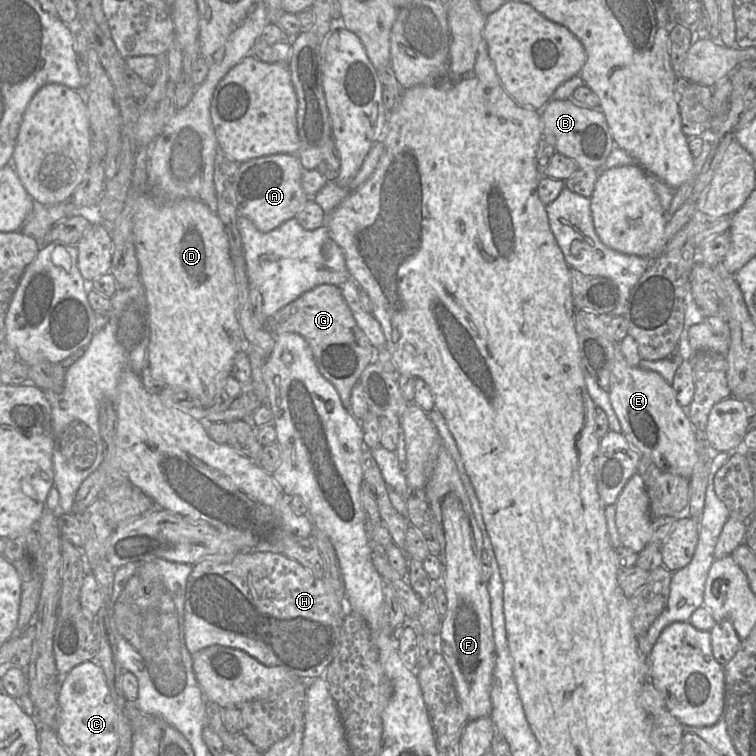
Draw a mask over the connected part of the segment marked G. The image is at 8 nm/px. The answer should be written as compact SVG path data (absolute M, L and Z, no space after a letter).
M322 284L305 292L269 320L269 330L274 335L294 332L307 341L318 370L335 387L343 407L352 415L352 389L365 368L374 361L376 349L357 325L340 287Z

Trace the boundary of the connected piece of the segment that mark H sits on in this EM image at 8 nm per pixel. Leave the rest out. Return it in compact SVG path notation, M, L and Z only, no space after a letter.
M272 552L239 553L228 563L202 560L191 565L193 565L193 569L188 577L185 600L185 643L190 654L194 654L212 645L220 645L242 650L265 666L283 668L287 672L291 672L300 678L323 677L325 670L338 652L346 610L343 612L342 605L340 605L334 593L326 586L322 578L315 577L298 561L284 554Z

